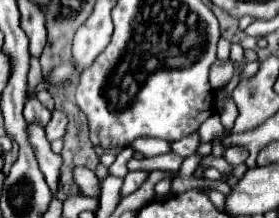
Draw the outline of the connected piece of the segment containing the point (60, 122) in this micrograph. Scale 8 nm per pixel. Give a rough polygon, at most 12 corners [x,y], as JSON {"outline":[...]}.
{"outline":[[53,112],[45,126],[47,140],[63,138],[67,116]]}

